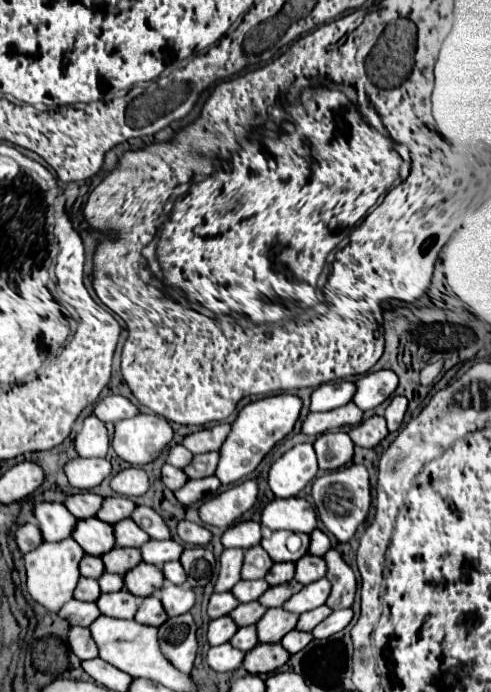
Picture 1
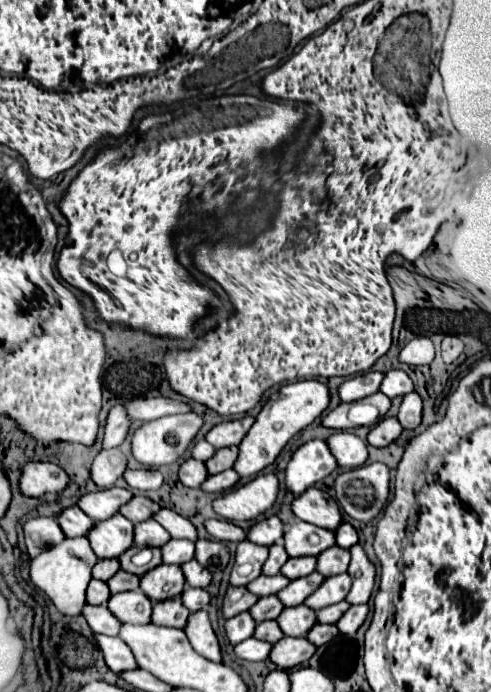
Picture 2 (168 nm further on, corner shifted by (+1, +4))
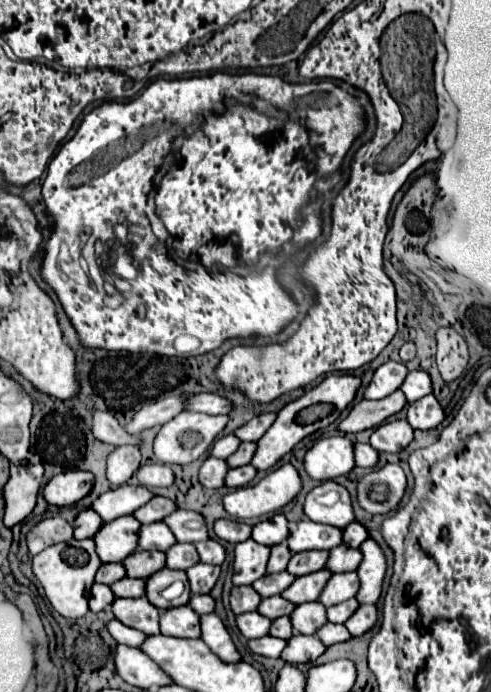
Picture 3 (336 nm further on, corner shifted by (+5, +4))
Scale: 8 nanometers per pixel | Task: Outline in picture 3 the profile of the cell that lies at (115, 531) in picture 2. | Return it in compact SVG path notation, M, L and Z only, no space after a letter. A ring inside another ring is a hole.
M121 516L105 522L93 536L95 552L101 562L123 562L131 552L137 550L139 522L133 516Z

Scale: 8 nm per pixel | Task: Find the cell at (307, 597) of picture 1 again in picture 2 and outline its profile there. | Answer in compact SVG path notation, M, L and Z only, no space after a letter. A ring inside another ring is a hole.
M347 572L345 574L337 574L337 576L331 576L331 578L325 578L323 586L317 588L305 600L305 604L315 608L315 610L321 610L325 606L331 606L331 604L337 604L337 602L345 600L349 590L351 590L351 576L347 576Z

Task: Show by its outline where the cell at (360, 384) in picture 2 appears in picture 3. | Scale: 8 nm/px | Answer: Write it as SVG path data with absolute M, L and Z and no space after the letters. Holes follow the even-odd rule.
M385 362L383 366L379 366L375 370L369 386L363 390L363 398L379 400L379 398L389 396L391 392L395 392L401 386L405 374L407 374L405 364L401 364L401 362Z

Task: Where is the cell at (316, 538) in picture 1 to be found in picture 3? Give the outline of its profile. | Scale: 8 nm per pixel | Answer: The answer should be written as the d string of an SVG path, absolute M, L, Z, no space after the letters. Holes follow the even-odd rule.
M351 522L345 530L343 530L343 544L347 544L349 548L359 548L363 540L367 540L367 530L359 524L359 522Z

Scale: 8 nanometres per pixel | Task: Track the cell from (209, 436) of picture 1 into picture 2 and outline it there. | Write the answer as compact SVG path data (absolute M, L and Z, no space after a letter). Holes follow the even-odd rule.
M245 416L241 420L225 420L225 422L217 424L205 438L207 438L207 442L217 444L217 448L237 446L245 438L245 434L253 426L253 422L255 422L253 416Z

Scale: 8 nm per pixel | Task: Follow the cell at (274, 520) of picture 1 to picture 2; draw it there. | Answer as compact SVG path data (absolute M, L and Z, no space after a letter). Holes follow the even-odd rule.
M307 488L293 502L293 512L297 518L315 526L323 526L327 530L337 530L343 522L343 512L337 500L319 488Z

